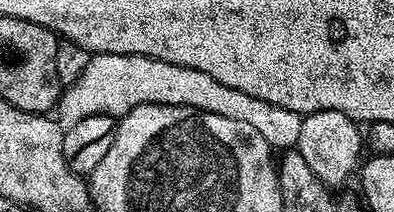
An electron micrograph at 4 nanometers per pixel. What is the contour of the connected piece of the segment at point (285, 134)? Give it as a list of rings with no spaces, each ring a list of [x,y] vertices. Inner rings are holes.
[[[93,54],[80,76],[63,88],[58,100],[58,119],[65,128],[70,128],[86,117],[123,117],[138,105],[151,103],[193,107],[206,113],[218,113],[218,117],[243,121],[273,149],[295,148],[302,126],[302,116],[297,111],[262,101],[262,97],[250,97],[250,93],[242,93],[242,89],[230,89],[230,85],[222,85],[222,81],[210,77],[210,73],[202,73],[202,69],[190,69],[186,65],[174,65],[145,55]]]

